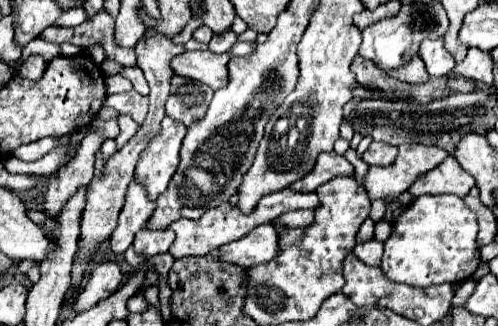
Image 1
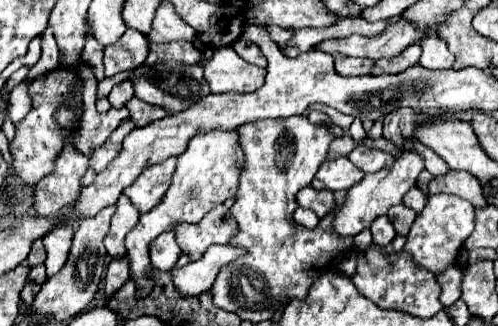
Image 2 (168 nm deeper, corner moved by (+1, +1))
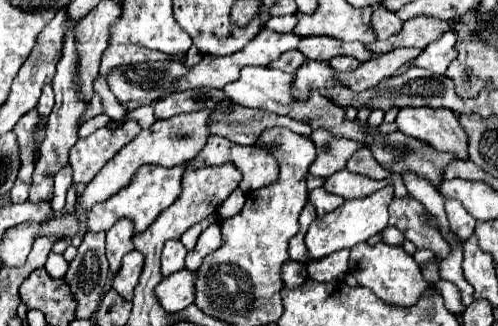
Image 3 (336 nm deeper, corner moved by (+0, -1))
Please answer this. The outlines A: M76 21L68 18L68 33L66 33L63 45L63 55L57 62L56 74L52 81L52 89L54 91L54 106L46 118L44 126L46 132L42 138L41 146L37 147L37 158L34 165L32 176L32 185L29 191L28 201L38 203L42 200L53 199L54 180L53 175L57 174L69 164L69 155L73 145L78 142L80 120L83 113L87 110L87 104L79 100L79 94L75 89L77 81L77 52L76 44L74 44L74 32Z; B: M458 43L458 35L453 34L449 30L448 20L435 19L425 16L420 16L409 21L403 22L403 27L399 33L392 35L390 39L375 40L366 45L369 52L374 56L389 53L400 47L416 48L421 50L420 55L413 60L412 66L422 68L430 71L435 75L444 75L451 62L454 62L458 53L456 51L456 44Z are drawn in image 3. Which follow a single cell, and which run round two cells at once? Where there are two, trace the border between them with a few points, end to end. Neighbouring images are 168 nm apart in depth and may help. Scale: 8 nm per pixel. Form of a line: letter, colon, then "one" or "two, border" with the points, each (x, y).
A: one
B: two, border (448, 30), (435, 39), (421, 50)

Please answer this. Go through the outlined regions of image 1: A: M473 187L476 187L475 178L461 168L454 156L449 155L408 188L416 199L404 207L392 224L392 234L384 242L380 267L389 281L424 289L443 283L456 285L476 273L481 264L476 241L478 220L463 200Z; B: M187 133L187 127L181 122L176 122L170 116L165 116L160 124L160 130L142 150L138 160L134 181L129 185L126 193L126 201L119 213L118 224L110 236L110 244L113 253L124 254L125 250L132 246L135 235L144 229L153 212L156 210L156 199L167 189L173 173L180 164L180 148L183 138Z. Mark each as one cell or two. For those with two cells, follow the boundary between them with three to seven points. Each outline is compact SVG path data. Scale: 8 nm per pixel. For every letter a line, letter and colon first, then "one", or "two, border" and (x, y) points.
A: two, border (416, 197), (423, 194), (452, 193), (462, 198)
B: two, border (133, 181), (138, 182), (144, 188), (147, 195), (155, 201)

